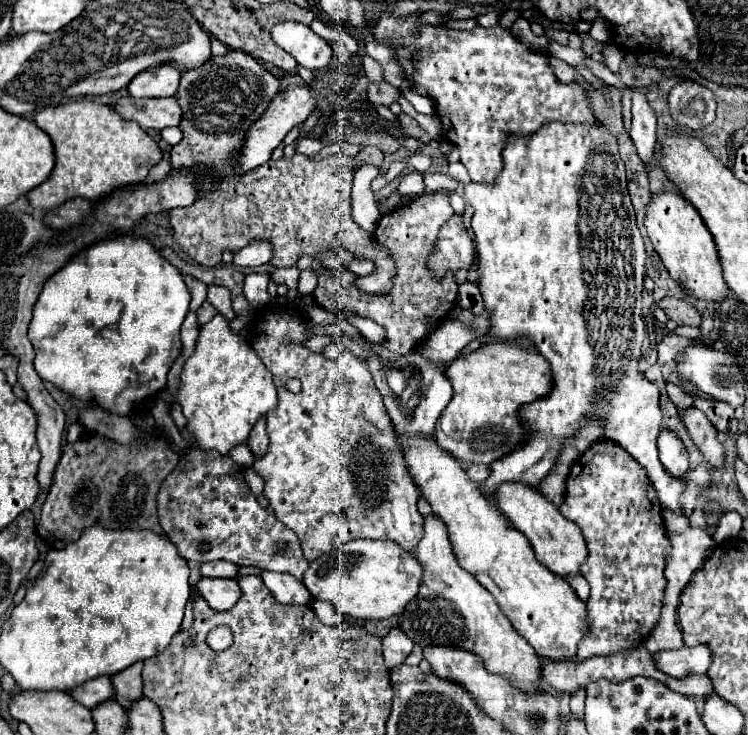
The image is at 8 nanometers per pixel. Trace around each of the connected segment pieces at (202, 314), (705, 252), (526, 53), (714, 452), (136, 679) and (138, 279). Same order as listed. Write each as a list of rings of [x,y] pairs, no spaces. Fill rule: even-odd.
[[[204,301],[204,303],[200,305],[200,309],[196,311],[196,315],[198,315],[198,323],[200,323],[200,325],[202,325],[202,323],[208,323],[216,313],[218,313],[218,311],[216,311],[208,301]]]
[[[668,191],[668,193],[654,193],[652,201],[648,203],[648,213],[646,213],[646,233],[660,255],[664,267],[668,269],[670,277],[682,285],[682,289],[700,299],[708,301],[712,305],[720,305],[728,297],[728,285],[724,283],[718,251],[712,233],[704,225],[702,217],[698,211],[678,193]]]
[[[388,3],[388,9],[386,9],[386,11],[382,13],[382,17],[378,19],[378,23],[376,23],[376,27],[374,27],[374,37],[376,37],[378,43],[384,43],[384,45],[390,49],[392,57],[396,57],[396,61],[400,63],[400,67],[402,67],[406,79],[408,79],[412,85],[424,87],[424,89],[428,91],[428,97],[432,99],[432,103],[434,103],[434,107],[436,107],[436,113],[438,113],[438,117],[440,117],[440,121],[442,121],[442,127],[444,127],[444,131],[446,131],[446,137],[448,137],[448,141],[460,151],[460,163],[468,169],[468,175],[470,175],[470,179],[472,179],[474,183],[494,183],[494,181],[496,181],[496,177],[498,177],[500,171],[504,169],[502,149],[504,149],[504,143],[506,143],[508,137],[528,137],[528,135],[536,133],[536,131],[538,131],[544,123],[548,123],[548,121],[590,123],[590,125],[596,123],[592,105],[590,105],[590,101],[588,101],[588,97],[586,97],[586,89],[584,89],[580,83],[574,83],[574,81],[572,81],[572,83],[562,83],[562,81],[558,81],[558,77],[554,75],[554,69],[552,69],[550,63],[548,63],[548,55],[528,49],[524,43],[520,43],[518,39],[514,39],[514,35],[512,35],[508,29],[504,29],[504,27],[500,27],[500,25],[494,25],[494,27],[480,27],[480,25],[476,25],[472,31],[454,31],[454,29],[448,29],[448,27],[444,27],[444,25],[438,27],[438,25],[422,23],[424,11],[410,13],[408,17],[396,17],[396,15],[392,13],[392,5],[396,5],[396,3]]]
[[[690,407],[690,409],[686,409],[682,413],[682,421],[688,427],[694,443],[702,449],[704,457],[712,465],[718,465],[720,467],[722,461],[724,461],[724,449],[718,443],[718,439],[716,439],[716,427],[708,421],[708,417],[700,409]]]
[[[134,663],[132,667],[112,675],[112,683],[116,689],[116,701],[122,707],[132,707],[132,703],[138,703],[144,693],[144,681],[142,681],[142,663]]]
[[[130,235],[100,241],[54,273],[38,295],[28,333],[36,351],[36,373],[44,383],[54,383],[74,399],[94,401],[114,415],[130,415],[136,403],[166,387],[166,375],[182,351],[180,327],[188,303],[190,293],[182,273],[158,255],[148,241]]]

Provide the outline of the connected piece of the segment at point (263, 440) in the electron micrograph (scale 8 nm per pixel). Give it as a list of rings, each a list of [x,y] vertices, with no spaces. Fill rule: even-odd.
[[[260,419],[248,437],[248,447],[254,453],[254,459],[260,459],[268,453],[268,435],[266,435],[266,421]]]

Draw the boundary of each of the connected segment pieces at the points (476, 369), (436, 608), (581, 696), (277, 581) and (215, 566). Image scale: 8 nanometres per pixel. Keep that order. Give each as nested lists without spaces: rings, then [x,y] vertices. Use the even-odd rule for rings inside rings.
[[[486,343],[478,351],[458,355],[444,371],[454,387],[452,401],[436,425],[436,443],[462,463],[488,465],[510,453],[522,439],[516,409],[522,403],[548,395],[552,375],[548,361],[532,347],[512,343]]]
[[[430,515],[428,519],[424,519],[424,537],[420,539],[414,555],[424,565],[424,577],[422,577],[422,585],[418,591],[418,601],[414,599],[412,603],[408,603],[408,609],[404,611],[402,631],[420,647],[452,645],[452,647],[472,651],[484,659],[488,671],[502,673],[508,681],[512,681],[522,691],[530,691],[530,693],[536,691],[536,687],[540,683],[540,657],[530,647],[530,643],[512,627],[512,623],[504,617],[504,613],[500,611],[494,597],[476,581],[476,577],[472,573],[466,573],[460,567],[458,557],[456,557],[452,543],[450,543],[448,527],[444,521],[440,521],[438,515]]]
[[[584,689],[576,691],[572,697],[570,697],[570,711],[572,715],[576,715],[576,719],[584,719],[584,699],[586,699],[586,693]]]
[[[262,571],[260,573],[264,585],[272,591],[276,601],[280,603],[298,603],[308,605],[312,601],[312,595],[308,595],[302,581],[296,581],[292,575],[274,573],[274,571]]]
[[[210,561],[200,565],[200,575],[202,577],[236,577],[238,567],[228,561]]]

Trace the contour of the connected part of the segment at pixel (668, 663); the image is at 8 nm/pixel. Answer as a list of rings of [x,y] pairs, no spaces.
[[[708,645],[682,647],[674,651],[660,651],[654,655],[658,669],[668,673],[670,677],[684,679],[688,675],[706,675],[712,663],[712,651]]]

